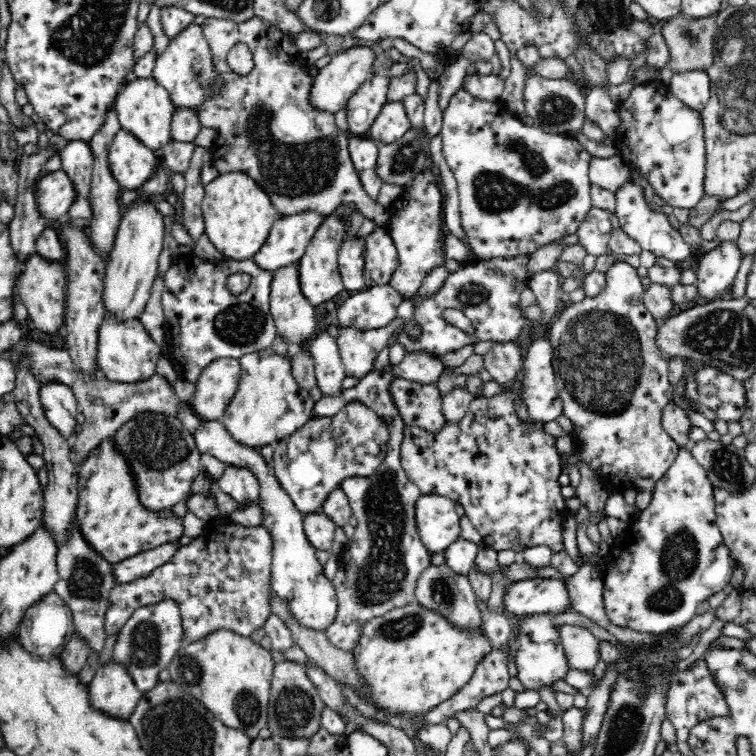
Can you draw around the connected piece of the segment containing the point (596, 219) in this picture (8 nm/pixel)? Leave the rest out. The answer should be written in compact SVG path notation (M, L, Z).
M593 206L580 223L576 234L578 243L584 247L586 254L606 255L610 251L608 244L612 231L620 227L619 218Z

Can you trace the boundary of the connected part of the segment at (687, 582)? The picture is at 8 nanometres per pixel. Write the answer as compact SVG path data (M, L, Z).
M682 448L679 451L678 457L674 463L668 468L668 471L659 478L652 488L652 496L649 505L644 510L639 510L624 534L613 543L609 552L607 553L607 563L602 569L602 577L604 579L603 597L604 606L607 617L612 624L616 626L628 627L630 630L637 630L638 632L646 632L650 634L662 634L668 630L675 630L680 627L680 624L690 622L694 618L698 604L708 600L710 596L723 590L729 584L732 578L732 572L736 566L734 560L730 556L729 548L726 546L722 534L716 525L717 517L714 504L714 495L712 490L712 483L708 478L707 471L694 459L694 456L688 451L688 448Z

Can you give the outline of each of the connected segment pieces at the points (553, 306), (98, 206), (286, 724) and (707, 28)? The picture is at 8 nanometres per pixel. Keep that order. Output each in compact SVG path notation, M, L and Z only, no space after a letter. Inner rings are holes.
M554 268L529 277L527 288L530 290L532 303L540 307L540 318L538 318L540 326L552 322L554 314L560 310L562 306L560 286L564 283Z
M112 106L104 116L104 124L100 126L100 130L88 140L88 145L92 149L92 192L89 194L89 199L93 208L93 219L91 222L90 239L94 244L94 248L102 255L104 259L108 258L108 252L114 246L115 234L118 230L119 222L123 206L119 201L122 193L114 175L108 169L108 152L116 133L120 130L118 122L117 110Z
M278 662L270 682L267 726L274 738L308 738L321 727L320 716L325 702L308 679L303 664Z
M678 13L661 28L670 49L667 71L704 70L713 61L717 17L692 19Z

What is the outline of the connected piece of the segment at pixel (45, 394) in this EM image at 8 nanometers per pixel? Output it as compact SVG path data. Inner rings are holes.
M58 381L40 383L40 403L46 419L68 441L74 438L77 428L79 405L74 392Z

